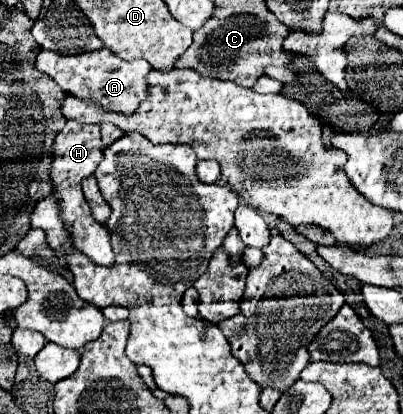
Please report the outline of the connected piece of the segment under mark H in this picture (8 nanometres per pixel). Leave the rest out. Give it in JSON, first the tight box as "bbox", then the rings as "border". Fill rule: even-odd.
{"bbox":[52,121,114,265],"border":[[[66,121],[64,129],[56,135],[52,145],[54,165],[52,165],[52,181],[54,181],[54,197],[60,201],[62,215],[66,221],[66,229],[72,237],[76,249],[88,255],[98,265],[112,265],[114,253],[110,249],[110,237],[102,225],[92,219],[92,211],[88,201],[82,195],[82,179],[92,175],[102,159],[102,141],[100,141],[100,125],[84,125],[76,121]]]}

